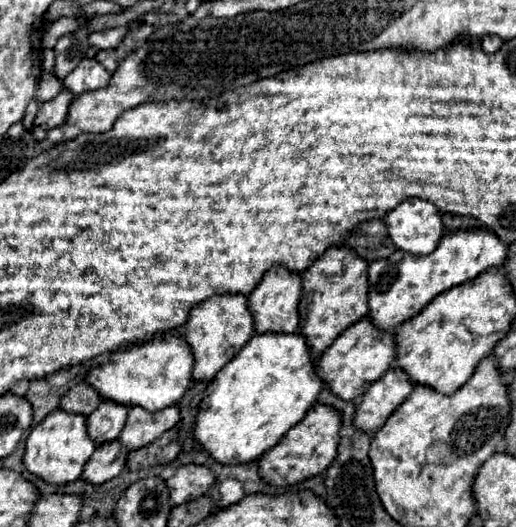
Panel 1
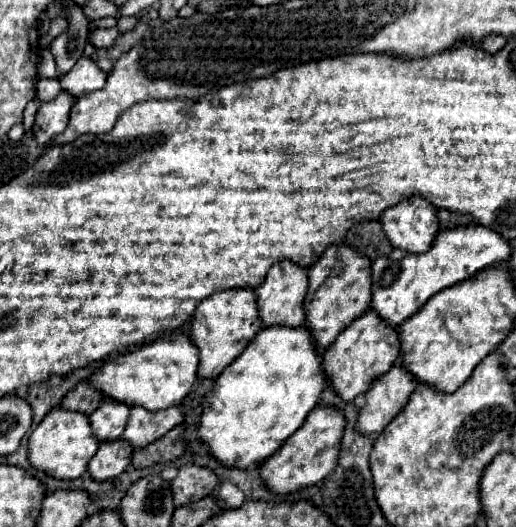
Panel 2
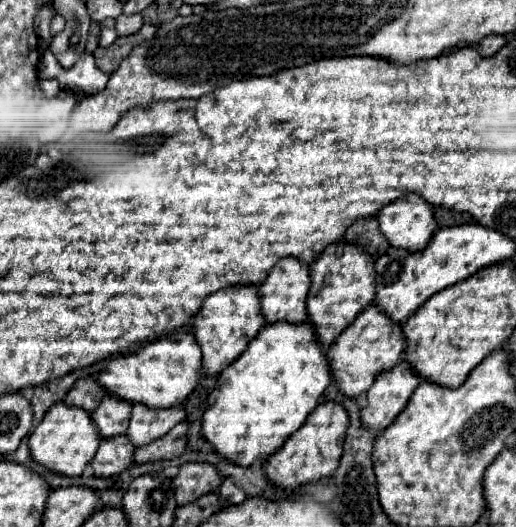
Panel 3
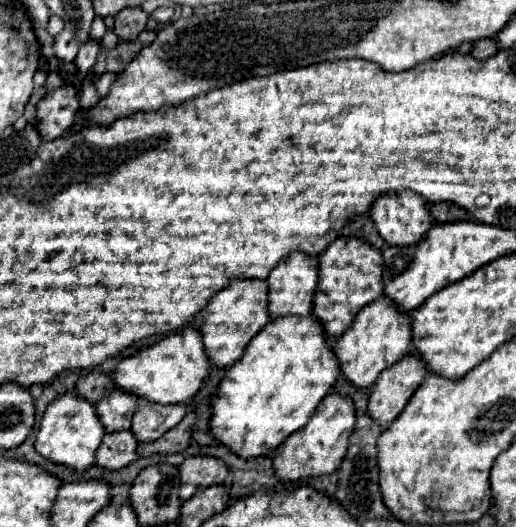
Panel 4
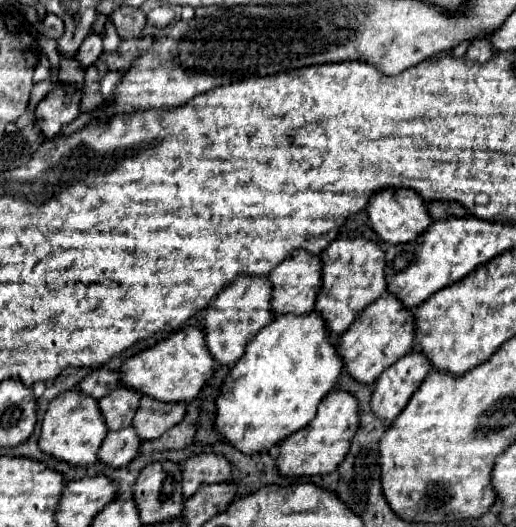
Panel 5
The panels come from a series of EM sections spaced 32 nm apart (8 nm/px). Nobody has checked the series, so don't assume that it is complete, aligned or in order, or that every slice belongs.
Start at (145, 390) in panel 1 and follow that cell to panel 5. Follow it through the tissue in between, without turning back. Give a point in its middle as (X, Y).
(175, 371)

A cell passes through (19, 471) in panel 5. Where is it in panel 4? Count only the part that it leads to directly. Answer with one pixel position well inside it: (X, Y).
(2, 498)

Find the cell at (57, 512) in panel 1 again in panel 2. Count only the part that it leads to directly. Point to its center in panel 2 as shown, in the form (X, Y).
(64, 510)

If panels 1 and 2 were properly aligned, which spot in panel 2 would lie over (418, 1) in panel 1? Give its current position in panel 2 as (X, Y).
(420, 0)

